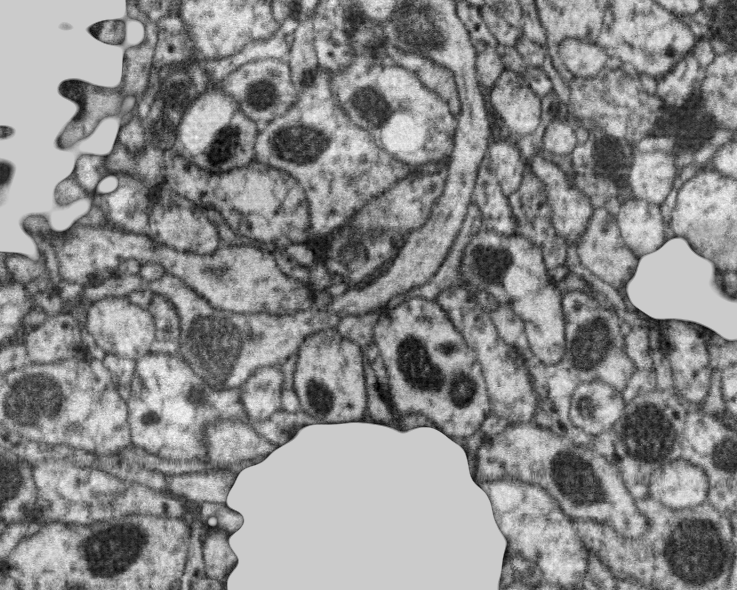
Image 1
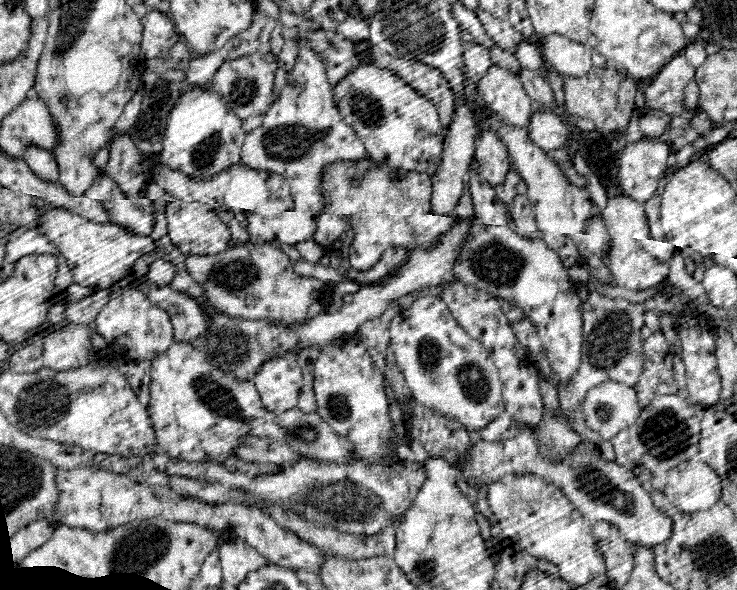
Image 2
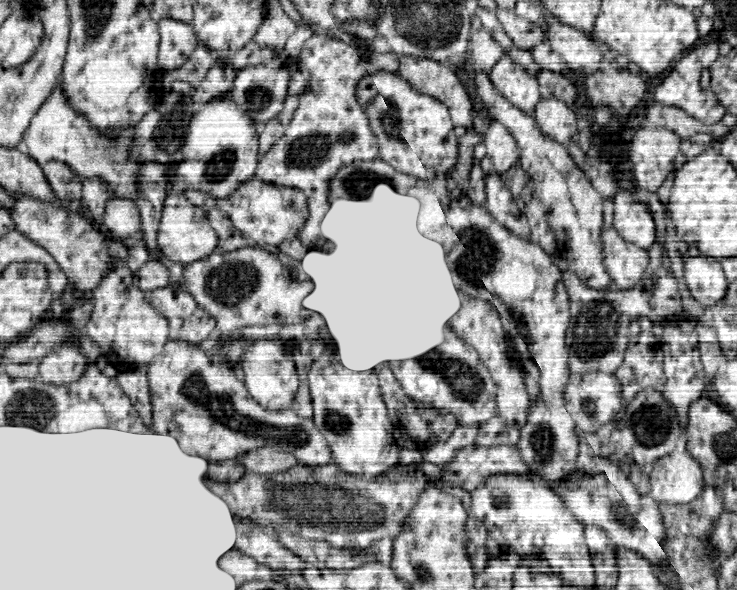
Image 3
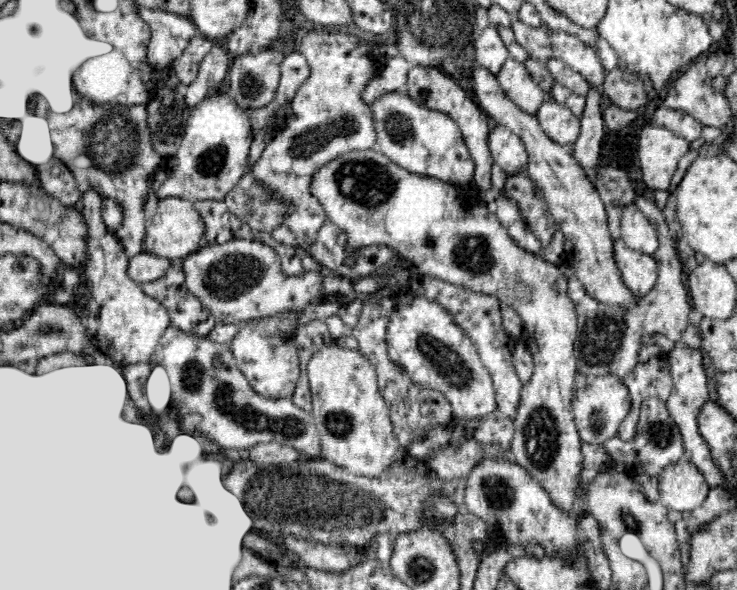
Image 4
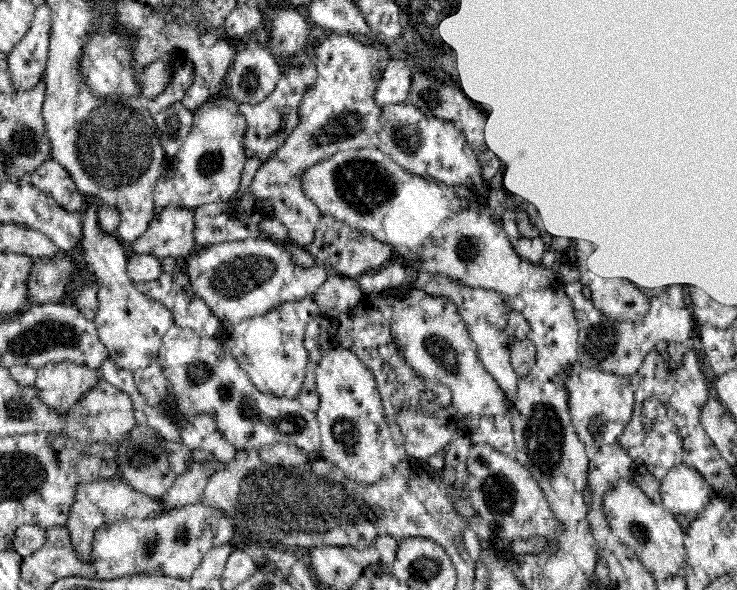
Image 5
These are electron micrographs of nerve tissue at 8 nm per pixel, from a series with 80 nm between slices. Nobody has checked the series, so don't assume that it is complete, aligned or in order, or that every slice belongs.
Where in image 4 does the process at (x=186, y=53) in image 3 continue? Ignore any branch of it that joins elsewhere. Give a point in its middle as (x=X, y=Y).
(x=170, y=34)

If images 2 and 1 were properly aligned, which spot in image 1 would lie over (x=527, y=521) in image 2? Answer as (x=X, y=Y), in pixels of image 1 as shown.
(x=514, y=519)

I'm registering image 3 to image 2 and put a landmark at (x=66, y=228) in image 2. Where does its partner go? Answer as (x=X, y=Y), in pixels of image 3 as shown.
(x=58, y=233)

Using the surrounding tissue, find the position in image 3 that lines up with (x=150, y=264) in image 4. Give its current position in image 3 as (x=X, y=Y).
(x=155, y=271)

